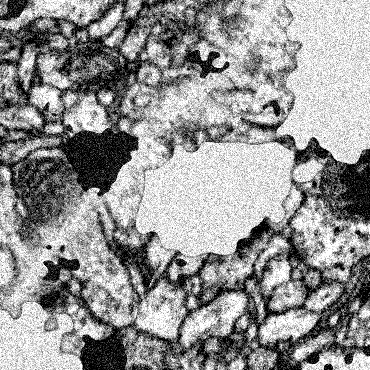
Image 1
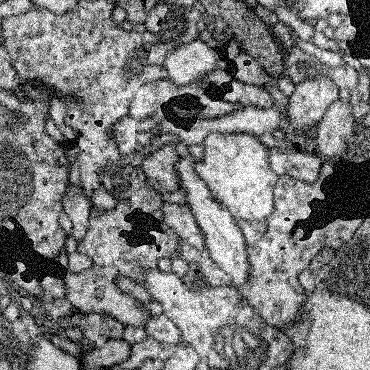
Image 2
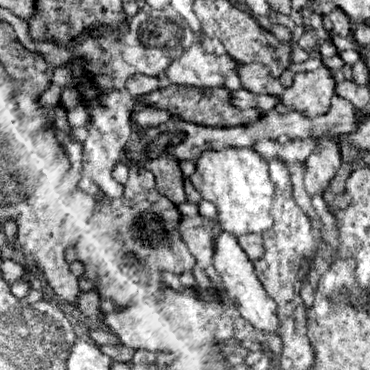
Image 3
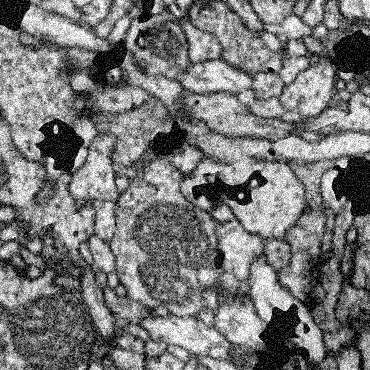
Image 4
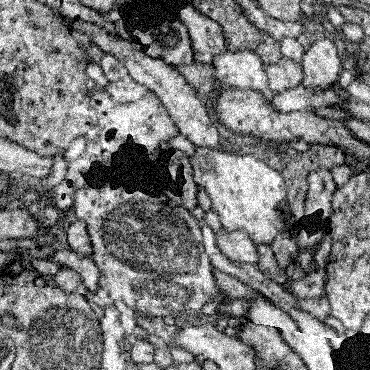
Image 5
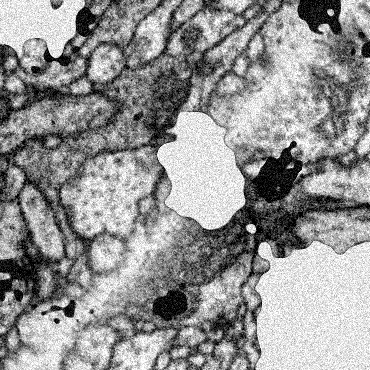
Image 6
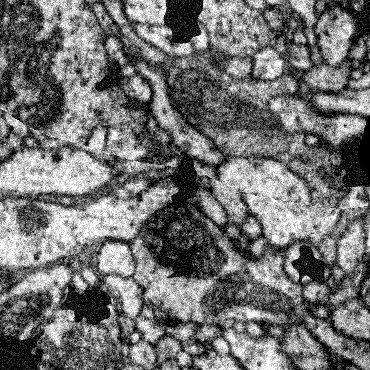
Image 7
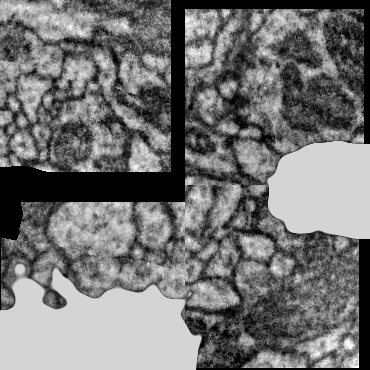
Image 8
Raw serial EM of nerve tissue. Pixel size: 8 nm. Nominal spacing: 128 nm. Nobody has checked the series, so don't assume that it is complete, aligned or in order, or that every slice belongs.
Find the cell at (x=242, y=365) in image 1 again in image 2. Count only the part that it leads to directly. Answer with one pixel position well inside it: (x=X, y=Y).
(x=132, y=335)

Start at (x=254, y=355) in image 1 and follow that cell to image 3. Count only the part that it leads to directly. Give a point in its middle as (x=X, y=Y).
(x=122, y=354)

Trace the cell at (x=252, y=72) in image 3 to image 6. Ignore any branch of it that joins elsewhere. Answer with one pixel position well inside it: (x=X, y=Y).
(x=60, y=71)

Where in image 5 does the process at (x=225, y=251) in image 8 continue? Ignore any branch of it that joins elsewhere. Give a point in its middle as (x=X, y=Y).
(x=257, y=16)

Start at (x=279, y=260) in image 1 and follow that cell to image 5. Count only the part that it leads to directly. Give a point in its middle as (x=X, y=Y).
(x=90, y=275)

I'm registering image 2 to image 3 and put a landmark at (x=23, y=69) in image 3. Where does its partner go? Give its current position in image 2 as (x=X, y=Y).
(x=25, y=90)

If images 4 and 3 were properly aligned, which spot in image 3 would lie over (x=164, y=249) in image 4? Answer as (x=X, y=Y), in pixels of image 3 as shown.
(x=147, y=249)

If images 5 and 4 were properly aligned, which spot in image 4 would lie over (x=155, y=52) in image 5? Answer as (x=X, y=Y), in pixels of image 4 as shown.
(x=157, y=60)

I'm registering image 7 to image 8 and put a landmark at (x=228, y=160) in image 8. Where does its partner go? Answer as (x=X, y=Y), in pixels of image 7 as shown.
(x=132, y=145)

